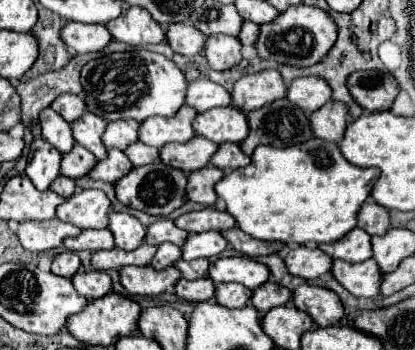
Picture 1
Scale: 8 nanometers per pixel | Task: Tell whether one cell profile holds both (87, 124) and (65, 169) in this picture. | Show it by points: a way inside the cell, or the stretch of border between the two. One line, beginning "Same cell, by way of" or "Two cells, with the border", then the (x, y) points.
Two cells, with the border (75, 143), (79, 143), (80, 145), (82, 145), (82, 147), (85, 147), (88, 151), (90, 151), (92, 155), (94, 155), (94, 157), (97, 160)

